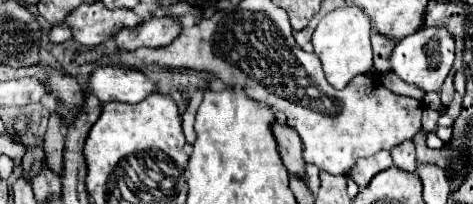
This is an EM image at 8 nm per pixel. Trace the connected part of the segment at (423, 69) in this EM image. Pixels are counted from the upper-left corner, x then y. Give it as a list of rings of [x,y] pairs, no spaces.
[[[424,27],[418,29],[414,35],[396,43],[394,53],[390,57],[392,71],[404,79],[406,83],[420,85],[426,93],[440,91],[446,75],[450,73],[454,63],[454,39],[446,27]]]

